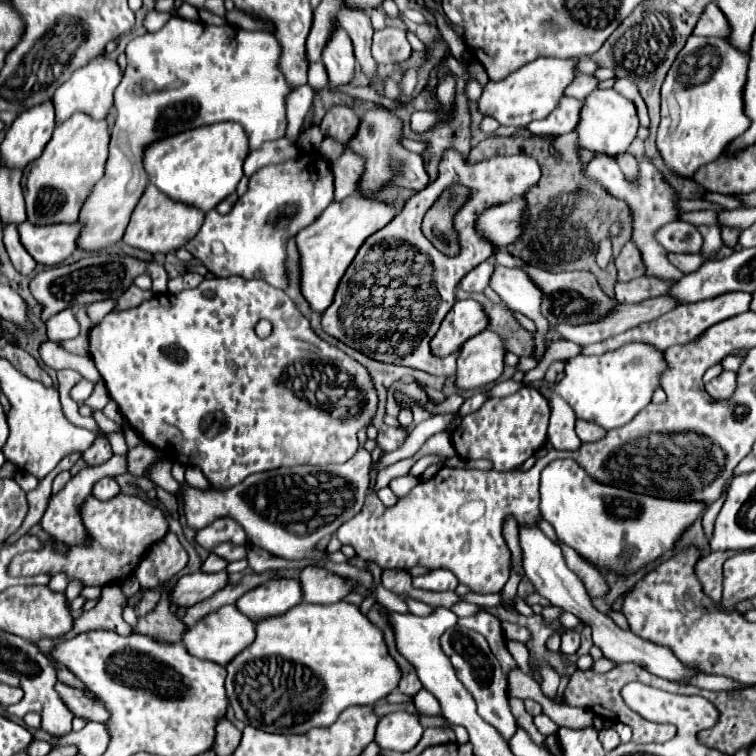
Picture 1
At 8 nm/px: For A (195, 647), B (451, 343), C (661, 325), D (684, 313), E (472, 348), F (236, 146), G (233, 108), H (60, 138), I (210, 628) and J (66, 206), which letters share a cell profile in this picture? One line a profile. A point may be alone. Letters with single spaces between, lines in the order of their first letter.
A I
B
C D
E
F
G
H J

